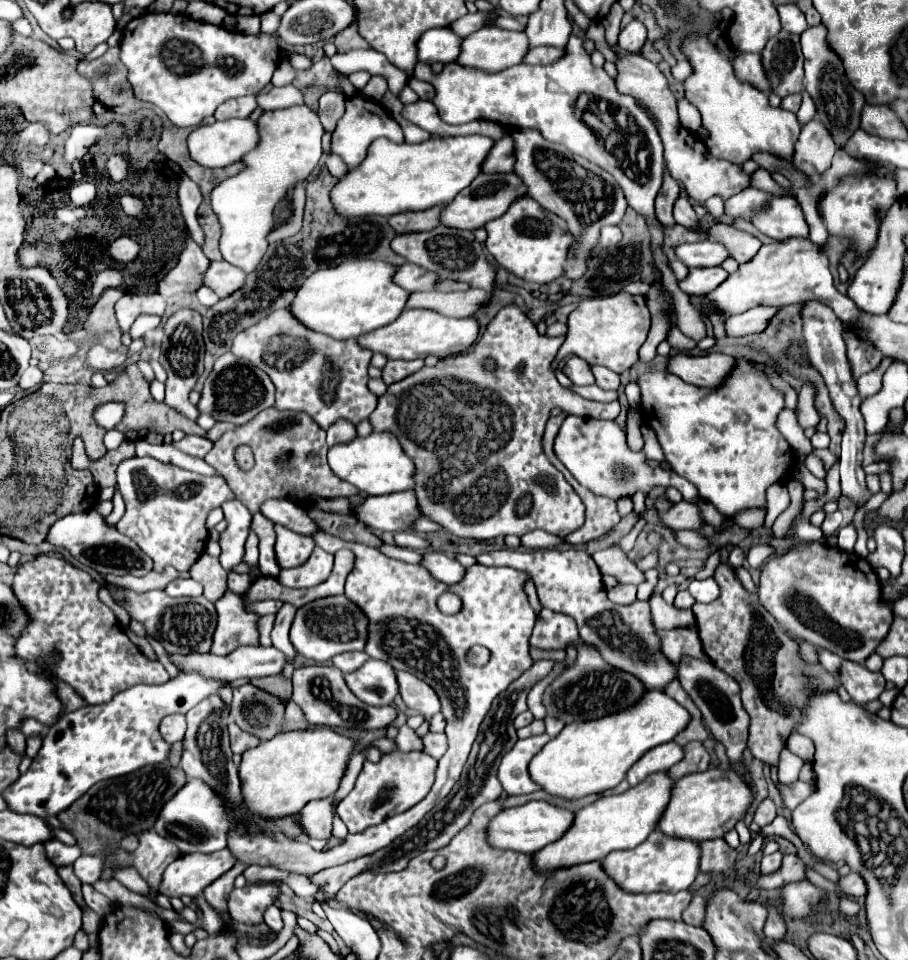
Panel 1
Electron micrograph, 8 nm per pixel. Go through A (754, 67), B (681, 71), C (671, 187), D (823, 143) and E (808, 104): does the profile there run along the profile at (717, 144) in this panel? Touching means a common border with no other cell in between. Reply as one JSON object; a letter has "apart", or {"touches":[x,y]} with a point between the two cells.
{"A":{"touches":[740,79]},"B":{"touches":[691,67]},"C":"apart","D":{"touches":[795,144]},"E":{"touches":[798,119]}}

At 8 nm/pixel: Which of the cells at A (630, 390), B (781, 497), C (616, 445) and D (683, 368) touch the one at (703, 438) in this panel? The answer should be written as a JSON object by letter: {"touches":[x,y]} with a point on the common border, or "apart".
{"A":{"touches":[640,394]},"B":{"touches":[771,486]},"C":{"touches":[689,481]},"D":{"touches":[698,385]}}

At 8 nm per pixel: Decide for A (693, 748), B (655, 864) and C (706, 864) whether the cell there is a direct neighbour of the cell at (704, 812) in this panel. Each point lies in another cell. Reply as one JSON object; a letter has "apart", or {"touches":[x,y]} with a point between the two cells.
{"A":{"touches":[692,773]},"B":{"touches":[676,837]},"C":{"touches":[710,839]}}

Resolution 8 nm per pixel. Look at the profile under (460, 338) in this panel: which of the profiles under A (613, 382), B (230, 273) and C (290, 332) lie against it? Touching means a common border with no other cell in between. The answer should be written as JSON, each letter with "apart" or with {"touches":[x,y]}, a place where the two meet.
{"A":"apart","B":"apart","C":{"touches":[363,347]}}

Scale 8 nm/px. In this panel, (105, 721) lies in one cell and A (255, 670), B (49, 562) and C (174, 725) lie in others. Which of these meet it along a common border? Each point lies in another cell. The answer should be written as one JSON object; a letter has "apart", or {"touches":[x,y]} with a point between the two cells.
{"A":{"touches":[203,676]},"B":{"touches":[128,687]},"C":{"touches":[160,723]}}

